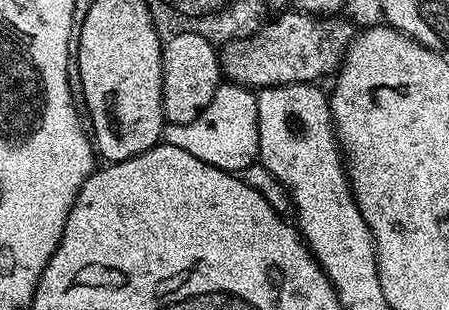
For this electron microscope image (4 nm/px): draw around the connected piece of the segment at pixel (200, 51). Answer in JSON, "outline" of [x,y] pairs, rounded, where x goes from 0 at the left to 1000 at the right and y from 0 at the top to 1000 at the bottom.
{"outline":[[[416,103],[414,110],[376,113],[361,142],[361,355],[367,390],[376,400],[412,400],[432,394],[490,287],[494,235],[490,226],[490,171],[483,145],[461,129],[454,103]]]}

